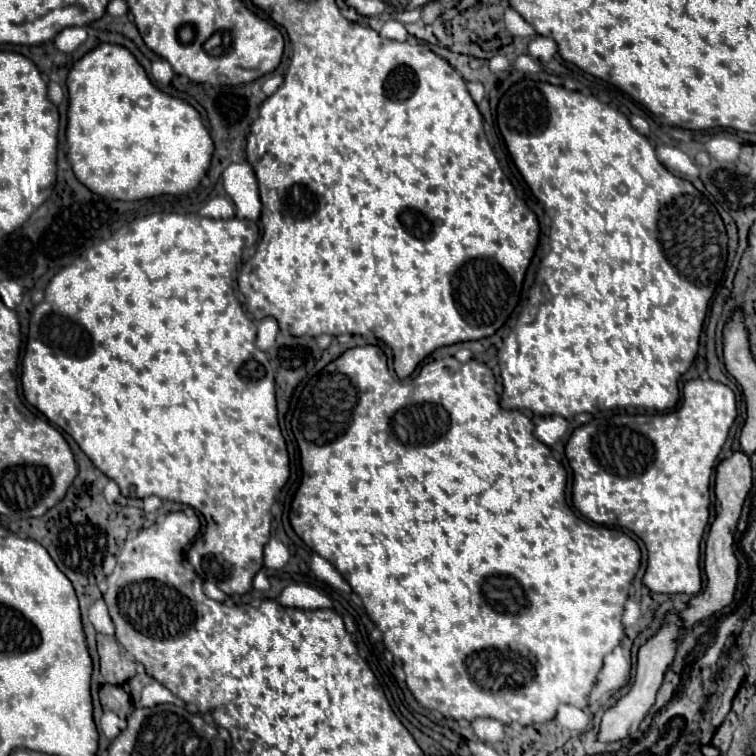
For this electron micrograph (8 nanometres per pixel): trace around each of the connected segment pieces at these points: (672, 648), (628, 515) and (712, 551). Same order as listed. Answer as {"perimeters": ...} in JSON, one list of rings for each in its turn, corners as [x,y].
{"perimeters":[[[[672,610],[664,622],[664,626],[658,630],[658,634],[654,638],[650,638],[640,650],[638,650],[638,666],[636,666],[636,682],[632,684],[630,692],[626,696],[622,696],[612,708],[608,708],[604,712],[600,730],[598,730],[598,740],[604,744],[612,744],[618,740],[624,740],[628,736],[632,736],[638,728],[640,722],[644,720],[644,716],[648,714],[648,710],[654,704],[656,692],[662,684],[662,676],[666,672],[666,668],[672,664],[674,654],[676,654],[676,610]]],[[[690,380],[684,384],[684,402],[666,414],[618,414],[592,420],[572,432],[566,444],[566,458],[574,472],[572,504],[582,516],[602,526],[620,526],[634,532],[648,548],[648,568],[644,584],[652,592],[698,594],[700,578],[700,540],[710,516],[710,476],[716,458],[736,420],[734,392],[716,380]]],[[[734,452],[732,458],[722,460],[718,470],[716,470],[716,486],[714,486],[714,494],[716,494],[716,518],[710,526],[708,538],[706,538],[706,552],[704,552],[704,572],[708,576],[708,586],[702,592],[702,596],[692,596],[686,602],[686,608],[682,612],[678,612],[680,622],[682,622],[682,630],[690,630],[694,626],[698,626],[702,620],[706,620],[708,616],[712,616],[714,612],[722,610],[724,606],[728,606],[734,598],[734,590],[736,590],[736,580],[738,580],[738,560],[734,556],[732,544],[734,544],[734,530],[740,518],[740,510],[742,504],[750,492],[752,486],[752,470],[750,470],[750,460],[748,456],[744,456],[744,452]]]]}

